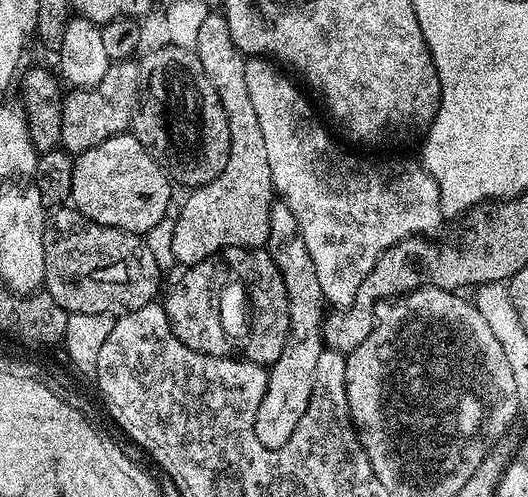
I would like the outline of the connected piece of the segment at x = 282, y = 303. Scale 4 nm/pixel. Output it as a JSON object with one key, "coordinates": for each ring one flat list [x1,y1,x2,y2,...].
{"coordinates":[[231,246,224,249,223,259,229,265,230,273,245,283,245,292,249,295,249,308,253,311,253,317,249,320,249,337,245,340,244,359,253,364,272,366,283,354,283,346,289,337,289,299,283,274,264,247]]}

